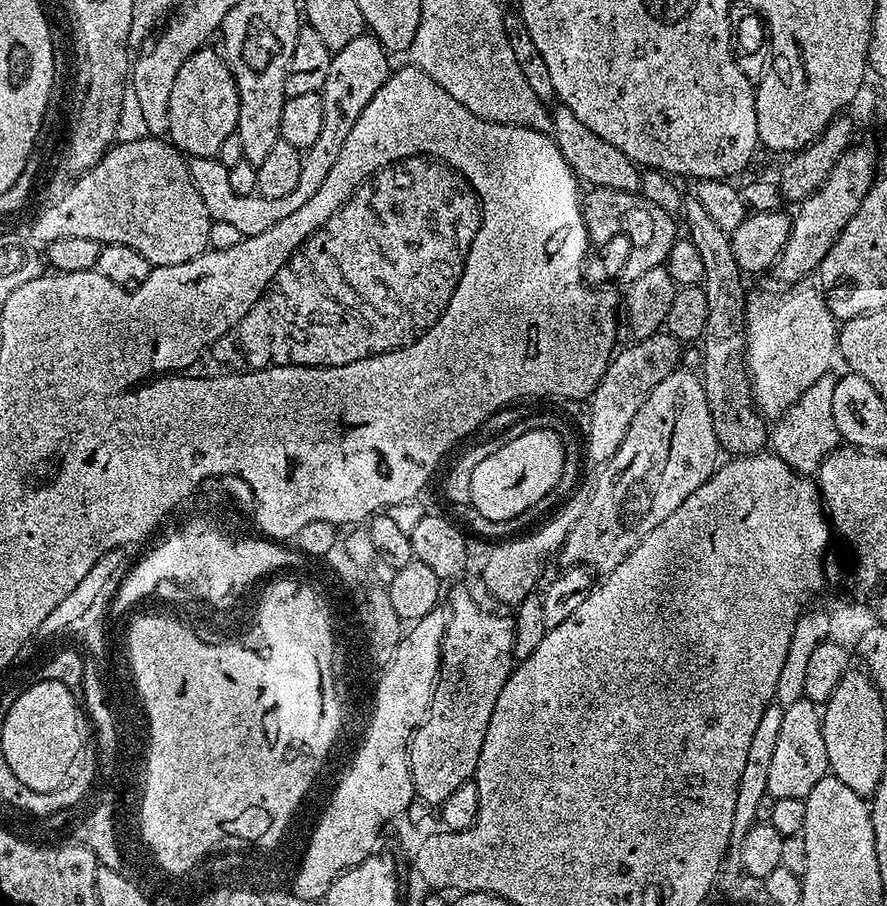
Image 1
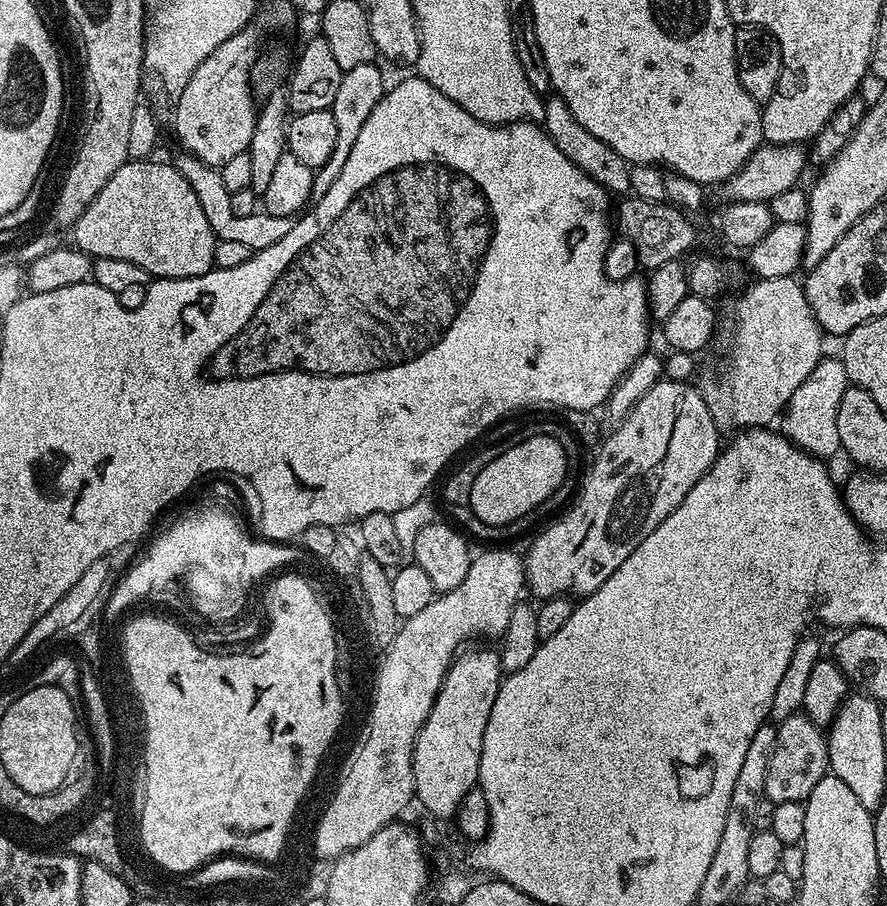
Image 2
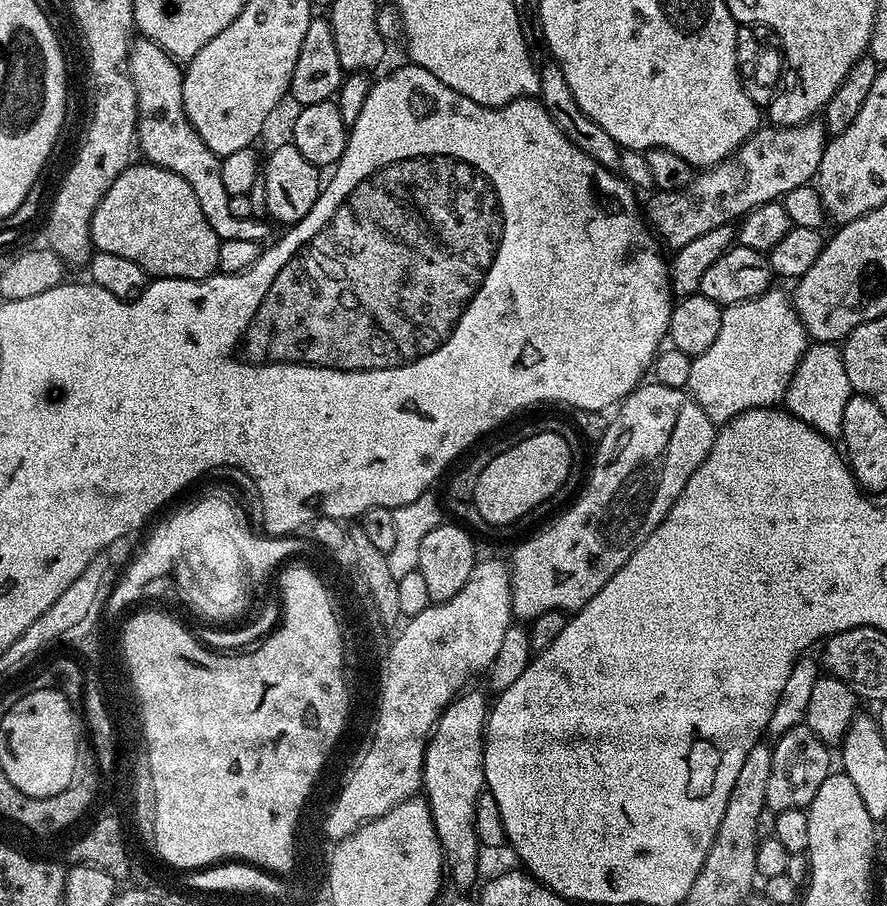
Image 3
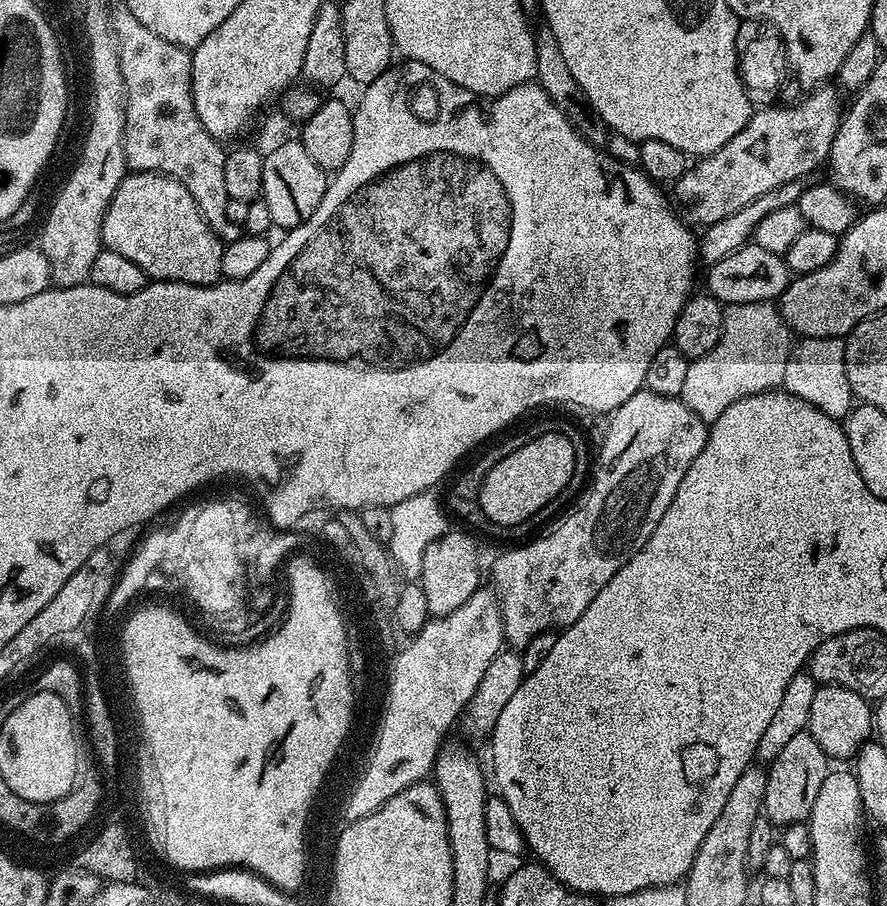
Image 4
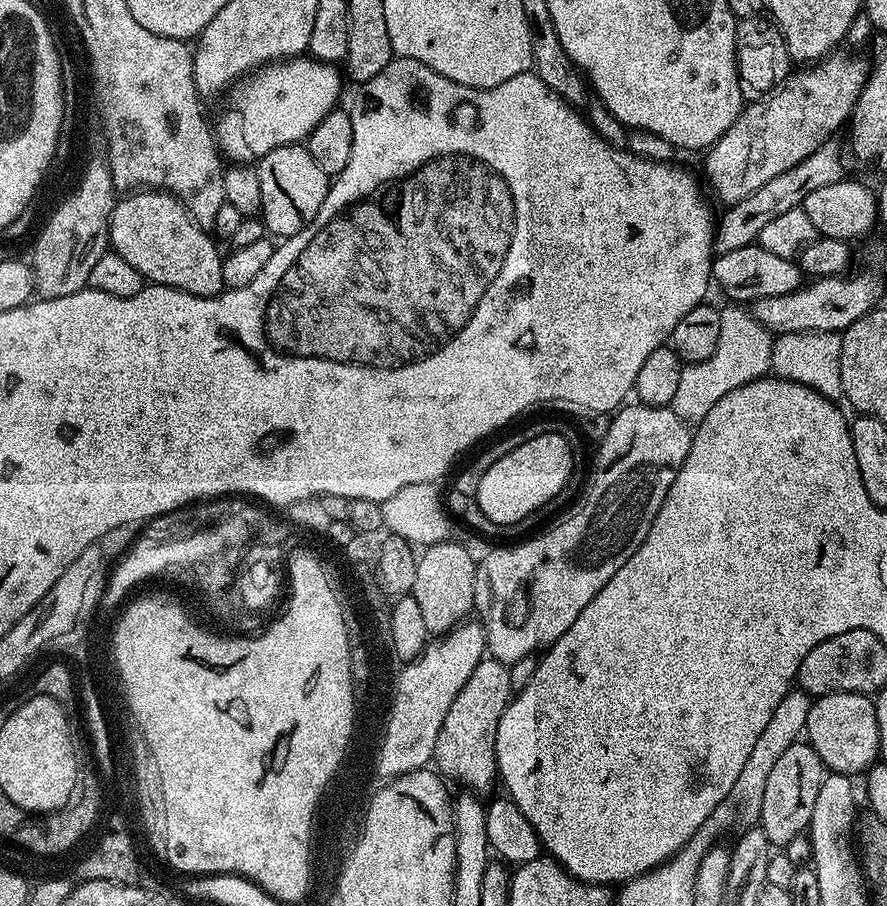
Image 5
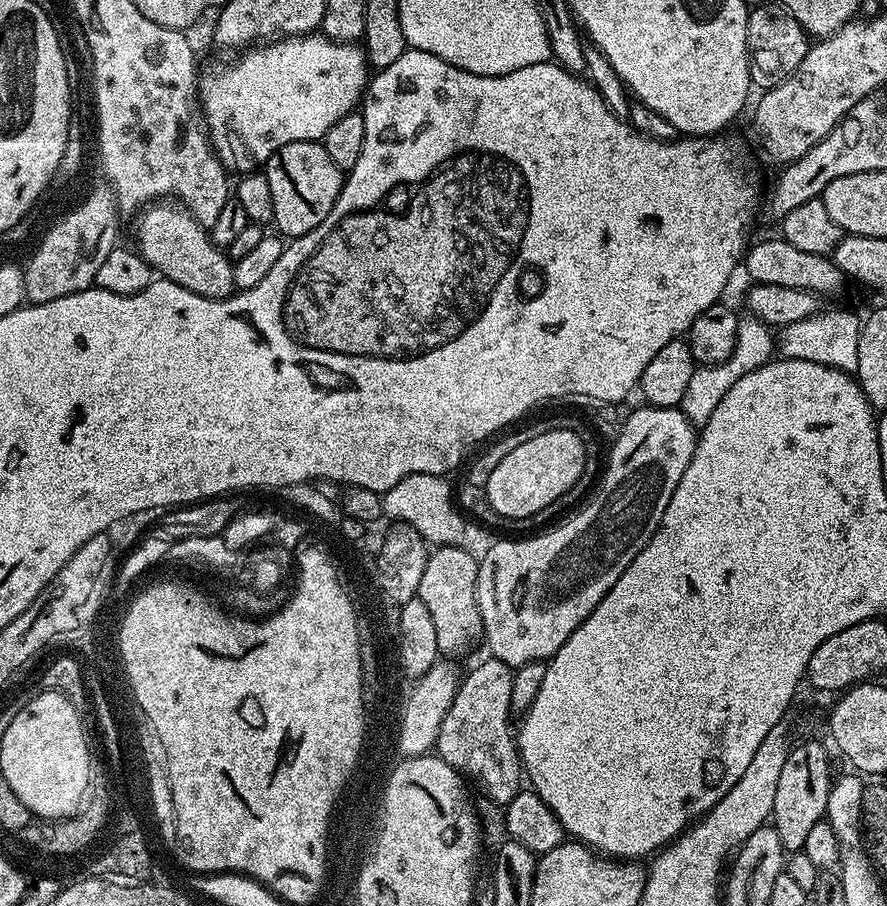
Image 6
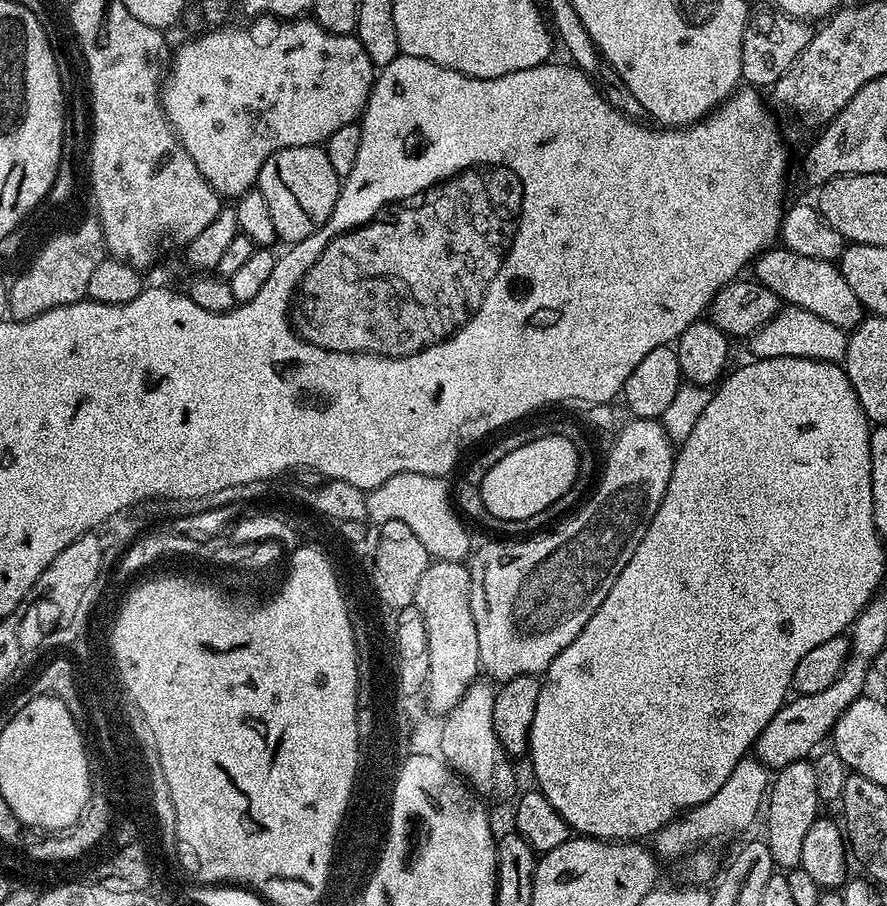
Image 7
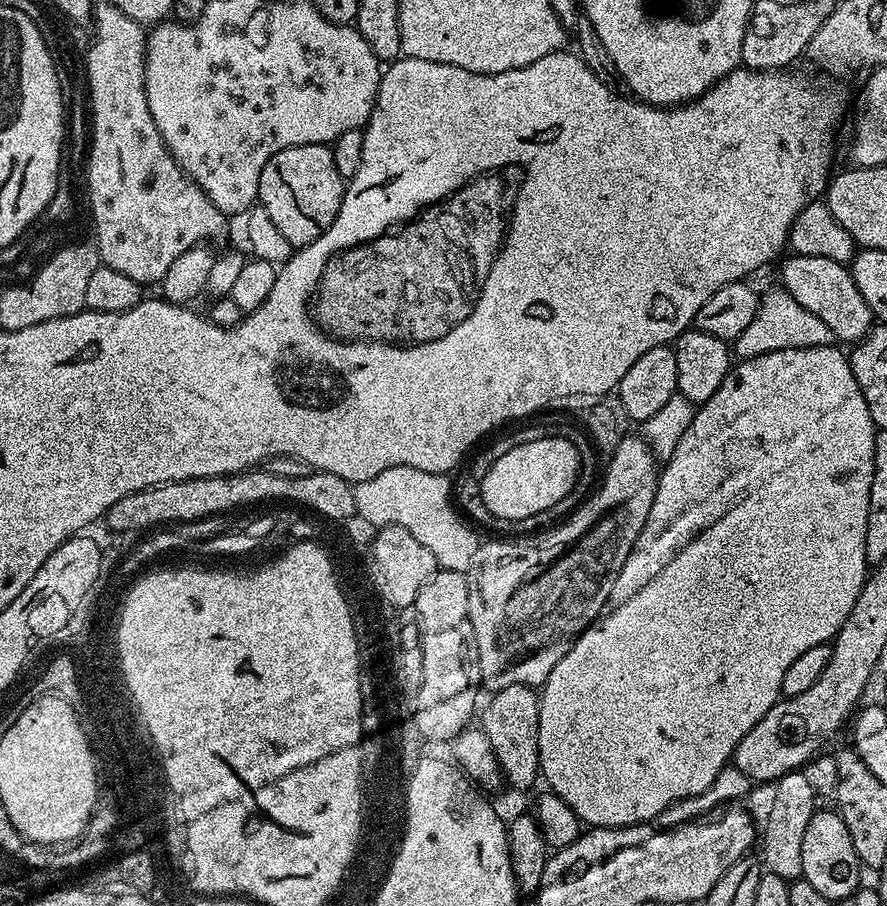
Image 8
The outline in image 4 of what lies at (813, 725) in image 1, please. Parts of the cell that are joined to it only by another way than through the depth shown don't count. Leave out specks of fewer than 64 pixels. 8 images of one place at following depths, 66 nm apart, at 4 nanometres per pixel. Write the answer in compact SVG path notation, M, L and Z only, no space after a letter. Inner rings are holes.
M805 730L794 734L794 738L786 742L782 754L778 754L770 761L766 771L768 781L763 815L776 826L802 824L811 817L814 802L818 799L818 790L822 790L822 782L826 782L830 771L830 758L822 750L822 746L818 746L818 742L814 742L812 735Z

